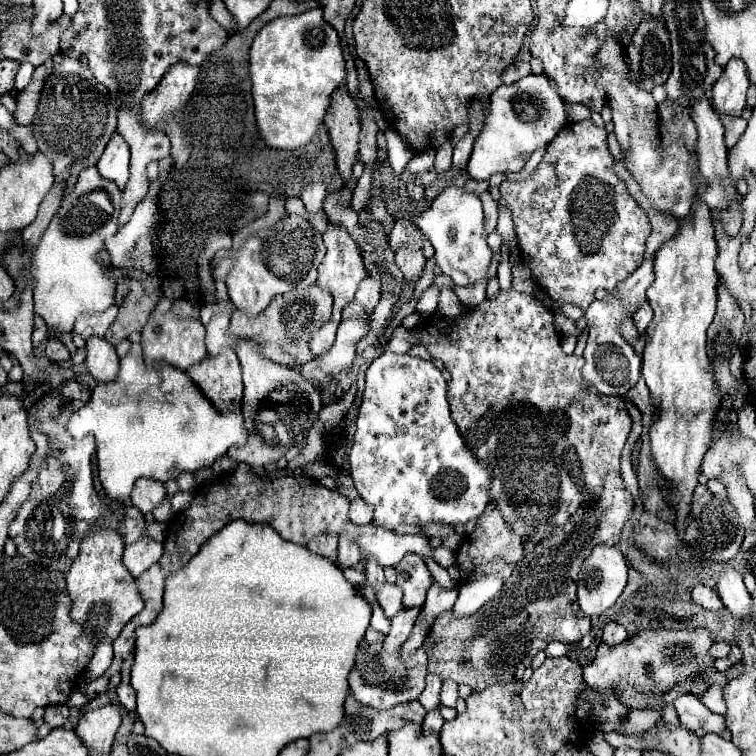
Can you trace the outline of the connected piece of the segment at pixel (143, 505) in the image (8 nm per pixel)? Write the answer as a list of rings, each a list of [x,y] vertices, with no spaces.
[[[138,478],[132,490],[132,504],[140,508],[144,514],[152,512],[162,500],[166,498],[166,486],[164,482],[150,480],[150,478]]]

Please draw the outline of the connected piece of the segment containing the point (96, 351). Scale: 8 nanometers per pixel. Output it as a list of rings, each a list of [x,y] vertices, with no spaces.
[[[92,336],[86,340],[86,370],[96,382],[112,382],[118,376],[120,360],[116,350],[104,338]]]

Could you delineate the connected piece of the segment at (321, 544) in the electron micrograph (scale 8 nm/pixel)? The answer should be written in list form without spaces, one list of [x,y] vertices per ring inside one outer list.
[[[322,534],[308,542],[308,550],[312,550],[314,554],[320,554],[332,562],[336,562],[336,546],[338,546],[338,538],[332,534]]]

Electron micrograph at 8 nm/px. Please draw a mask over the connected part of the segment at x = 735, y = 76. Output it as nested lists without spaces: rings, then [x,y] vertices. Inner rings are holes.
[[[734,58],[724,66],[724,74],[714,84],[714,108],[722,114],[740,116],[742,108],[746,106],[746,92],[748,92],[748,72],[742,60]]]

